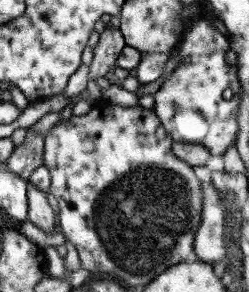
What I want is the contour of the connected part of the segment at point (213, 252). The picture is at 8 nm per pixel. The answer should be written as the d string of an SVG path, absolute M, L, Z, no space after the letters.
M201 182L201 219L194 234L194 254L198 261L210 266L224 256L224 207L223 197L218 193L211 182Z

